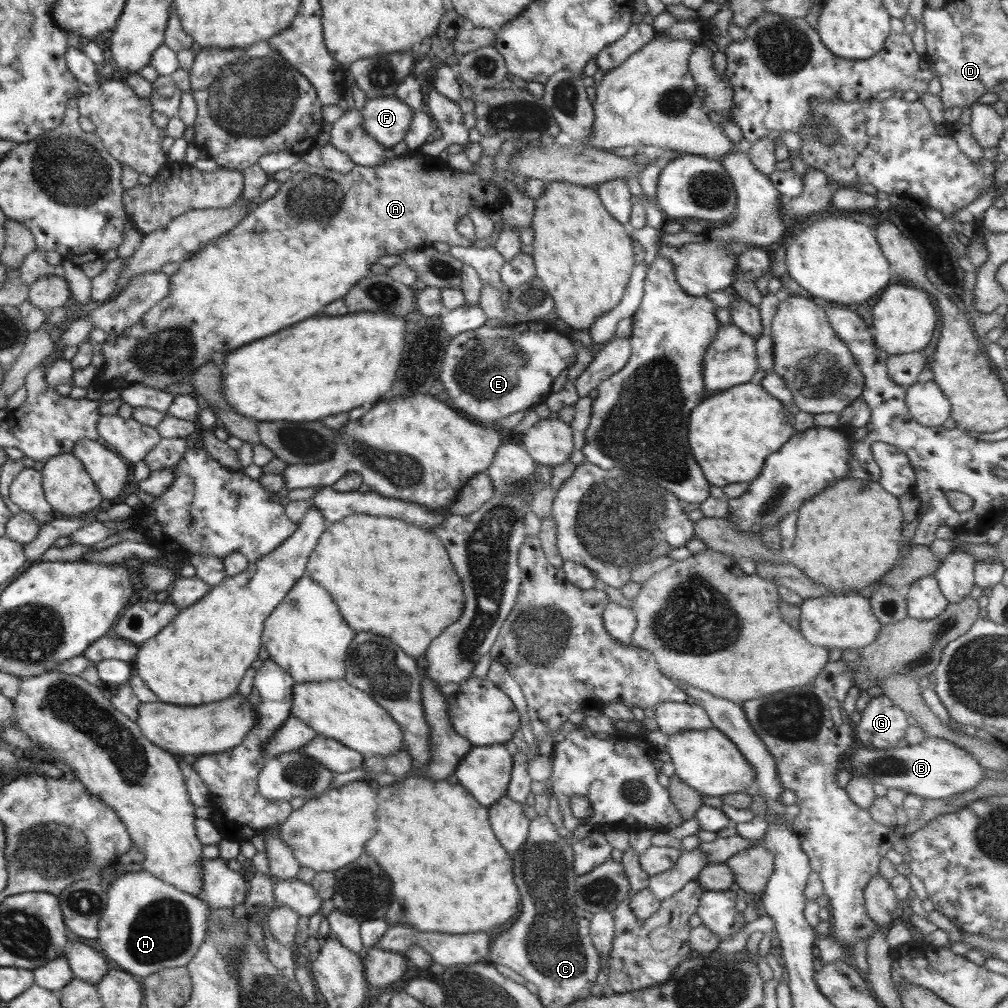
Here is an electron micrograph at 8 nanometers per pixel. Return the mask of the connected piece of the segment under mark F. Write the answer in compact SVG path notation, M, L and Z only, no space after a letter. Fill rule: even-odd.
M395 94L367 99L361 109L362 125L378 143L391 148L404 140L414 112Z

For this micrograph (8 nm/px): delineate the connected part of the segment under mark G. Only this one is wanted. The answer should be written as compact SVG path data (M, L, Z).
M886 695L873 697L866 708L861 712L860 723L854 725L856 738L866 747L875 749L889 749L898 744L899 740L905 738L906 729L909 727L908 715L901 708L898 708Z

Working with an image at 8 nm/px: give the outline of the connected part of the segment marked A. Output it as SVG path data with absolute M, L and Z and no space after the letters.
M420 150L411 151L409 154L399 155L394 158L384 159L382 163L374 166L364 166L355 164L350 172L340 173L330 168L326 168L320 164L315 166L307 165L302 170L292 173L292 177L283 183L279 183L278 191L268 198L266 201L260 201L238 225L234 226L227 233L220 235L217 239L210 241L203 249L200 249L194 256L185 258L180 263L180 268L170 276L170 294L160 300L158 304L154 304L138 324L134 324L132 328L128 328L122 336L114 336L108 334L106 342L102 342L101 350L104 357L104 364L99 369L93 384L98 385L100 389L123 389L130 383L142 383L144 386L167 390L167 387L175 382L188 382L196 367L200 367L212 359L212 350L218 348L218 352L228 352L234 350L238 346L244 346L252 340L264 338L272 332L278 332L280 328L292 326L292 322L300 322L308 316L314 316L316 312L322 312L322 308L330 302L342 299L358 280L366 278L372 272L370 267L376 264L380 256L390 256L390 254L398 255L404 250L412 250L412 248L432 247L435 242L444 242L449 246L471 246L473 245L467 238L464 238L456 228L460 217L466 216L470 210L482 209L502 210L505 206L506 189L502 183L485 179L482 175L474 170L463 172L455 170L447 163L441 162L439 157L424 155Z

